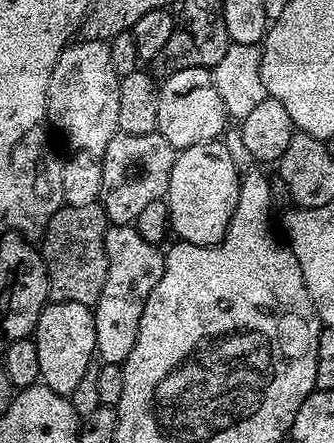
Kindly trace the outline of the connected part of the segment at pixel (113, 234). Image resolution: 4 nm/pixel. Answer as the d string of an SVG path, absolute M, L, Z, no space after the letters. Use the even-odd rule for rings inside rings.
M134 226L108 227L105 250L109 258L105 290L101 290L101 298L93 306L95 351L103 364L122 366L137 342L145 302L149 294L153 294L153 286L157 286L163 277L164 253L156 245L145 242Z

